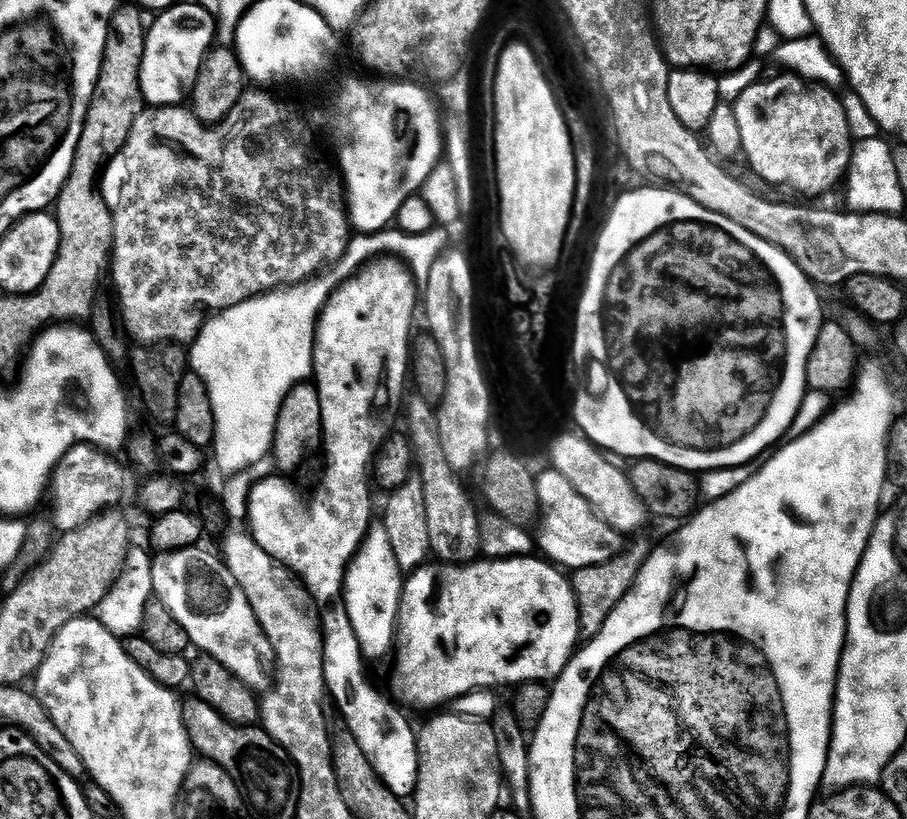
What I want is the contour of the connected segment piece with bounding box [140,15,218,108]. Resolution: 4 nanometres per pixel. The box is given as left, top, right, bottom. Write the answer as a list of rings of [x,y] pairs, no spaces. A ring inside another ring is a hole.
[[[210,15],[203,23],[192,24],[192,28],[188,28],[188,24],[184,24],[184,28],[180,28],[180,24],[172,24],[172,28],[164,28],[164,36],[156,40],[156,60],[148,60],[146,53],[142,54],[140,89],[144,95],[145,105],[158,108],[176,106],[183,101],[180,100],[183,96],[185,99],[189,95],[192,87],[190,78],[195,80],[198,78],[200,73],[198,62],[204,62],[204,59],[198,58],[198,54],[192,52],[200,52],[200,44],[204,44],[200,36],[209,36],[213,41],[218,36],[208,32],[210,26],[218,26],[218,24],[210,24]]]

